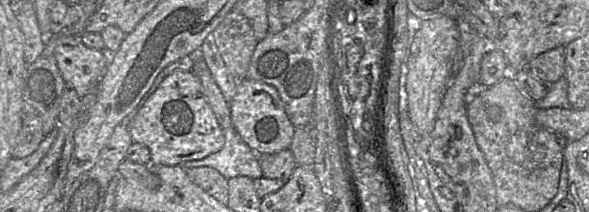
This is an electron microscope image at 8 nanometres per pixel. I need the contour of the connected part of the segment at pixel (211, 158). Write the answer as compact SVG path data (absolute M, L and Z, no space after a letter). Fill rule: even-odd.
M232 122L223 130L225 143L213 154L180 164L185 170L193 167L211 167L219 171L226 179L247 176L253 180L262 177L259 155L240 137Z

